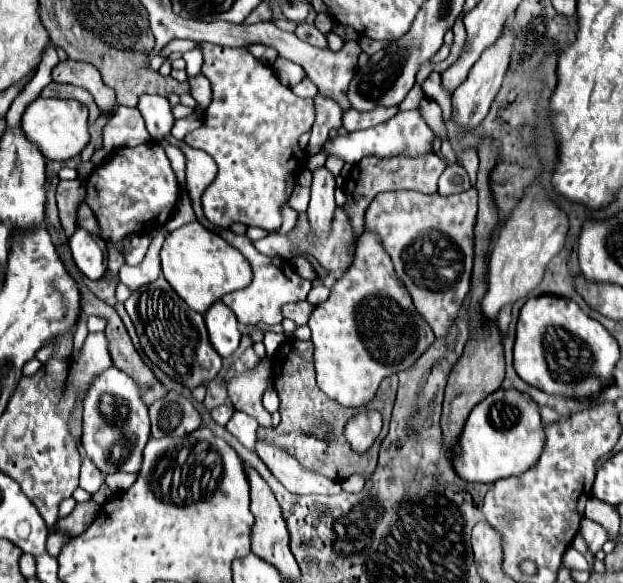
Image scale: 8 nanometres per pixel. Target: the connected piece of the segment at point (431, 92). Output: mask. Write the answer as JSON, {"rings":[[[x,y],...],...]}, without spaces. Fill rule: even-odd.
{"rings":[[[437,73],[429,75],[423,83],[421,83],[421,89],[425,93],[425,97],[437,101],[441,105],[441,109],[445,109],[445,121],[451,119],[451,99],[449,95],[441,89],[441,77]]]}

